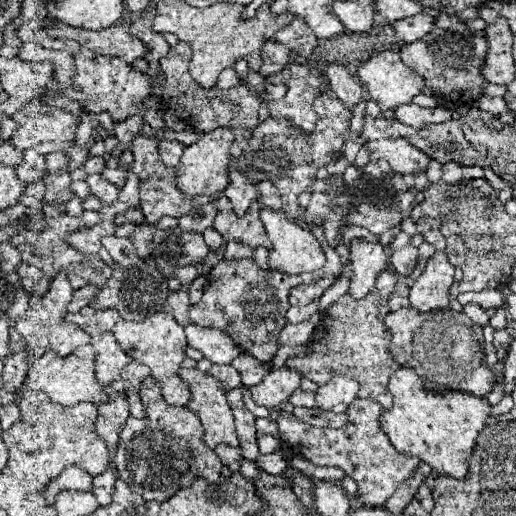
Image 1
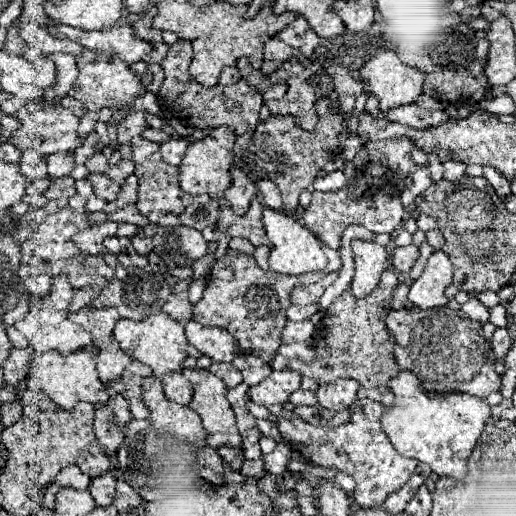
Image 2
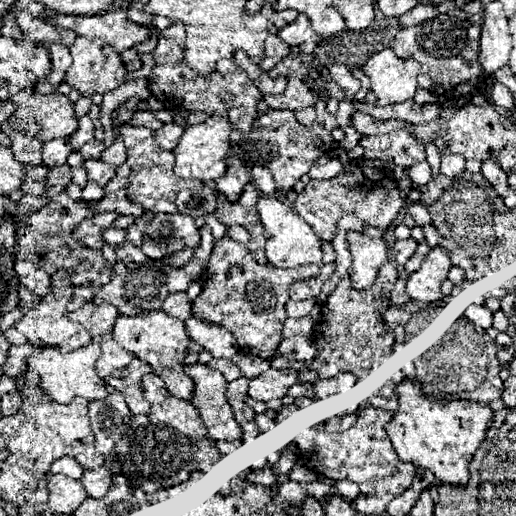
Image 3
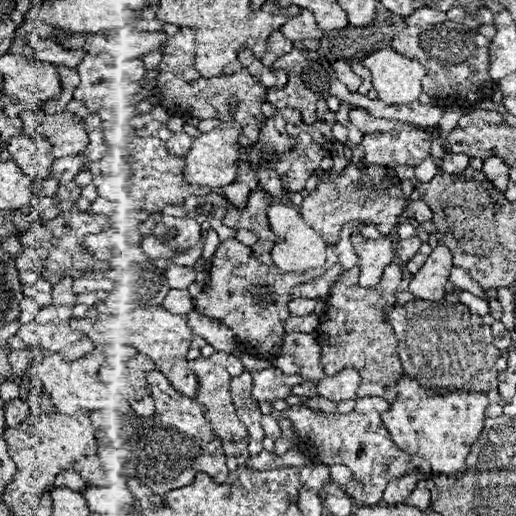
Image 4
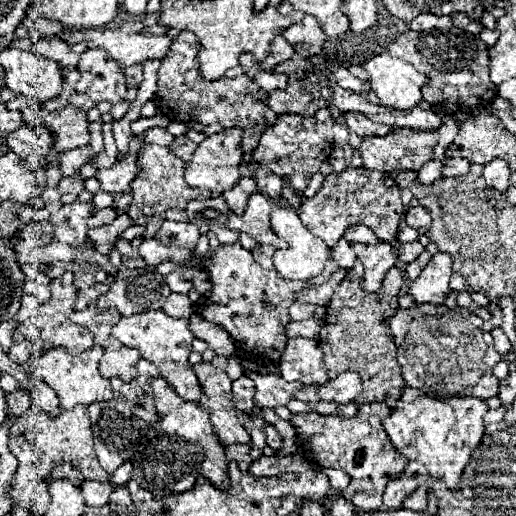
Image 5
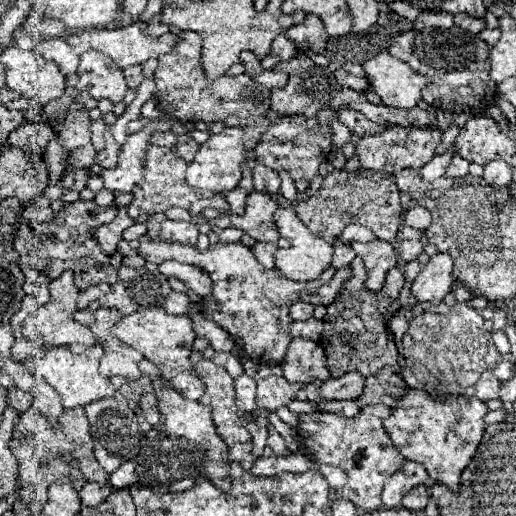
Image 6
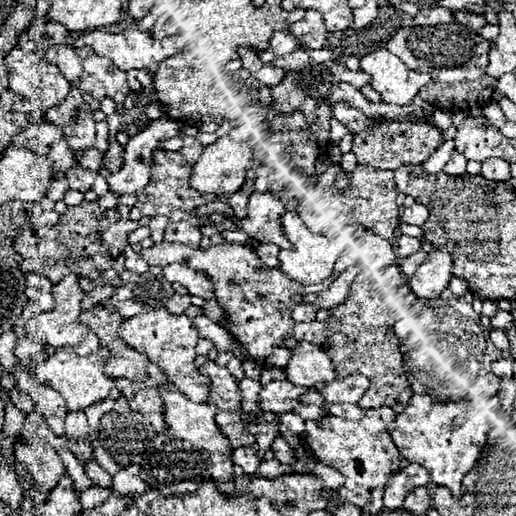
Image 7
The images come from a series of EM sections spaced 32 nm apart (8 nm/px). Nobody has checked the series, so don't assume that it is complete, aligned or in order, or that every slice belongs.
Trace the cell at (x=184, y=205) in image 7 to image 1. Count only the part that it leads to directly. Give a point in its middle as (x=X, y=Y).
(x=159, y=197)

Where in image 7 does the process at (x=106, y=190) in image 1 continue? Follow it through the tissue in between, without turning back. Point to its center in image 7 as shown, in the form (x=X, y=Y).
(x=137, y=167)

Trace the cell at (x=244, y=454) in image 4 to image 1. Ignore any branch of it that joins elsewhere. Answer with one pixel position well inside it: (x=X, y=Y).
(x=231, y=457)

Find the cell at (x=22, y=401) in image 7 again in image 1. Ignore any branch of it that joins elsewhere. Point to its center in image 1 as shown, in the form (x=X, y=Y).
(x=9, y=415)

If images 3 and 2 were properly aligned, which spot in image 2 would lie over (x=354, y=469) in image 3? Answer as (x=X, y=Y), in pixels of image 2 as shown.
(x=350, y=461)

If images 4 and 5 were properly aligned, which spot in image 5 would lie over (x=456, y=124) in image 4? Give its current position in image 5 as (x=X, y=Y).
(x=456, y=129)

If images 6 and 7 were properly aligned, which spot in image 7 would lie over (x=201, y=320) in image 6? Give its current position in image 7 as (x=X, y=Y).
(x=204, y=323)

